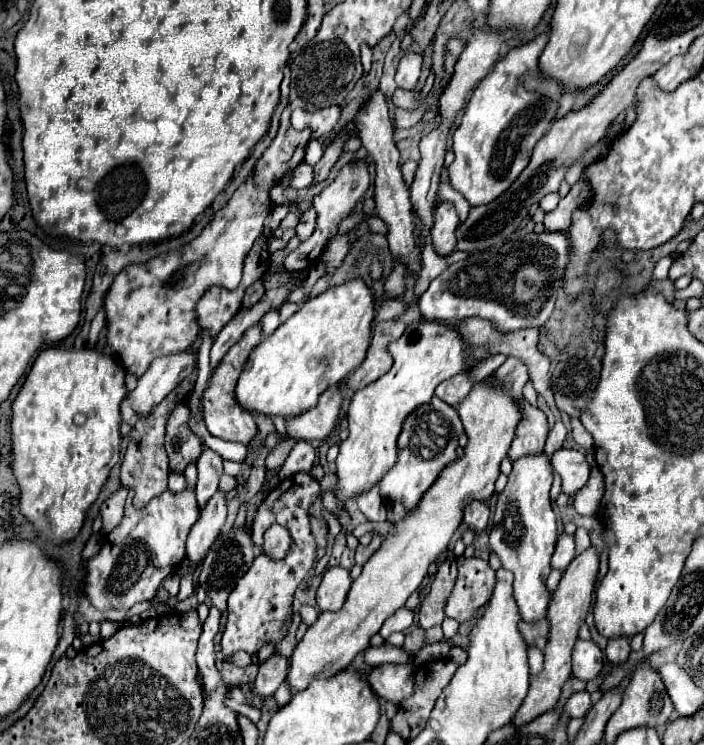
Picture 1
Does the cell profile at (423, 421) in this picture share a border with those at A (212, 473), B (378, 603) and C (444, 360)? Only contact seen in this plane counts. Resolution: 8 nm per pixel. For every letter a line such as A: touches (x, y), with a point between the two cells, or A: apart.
A: apart
B: touches (432, 485)
C: touches (398, 436)

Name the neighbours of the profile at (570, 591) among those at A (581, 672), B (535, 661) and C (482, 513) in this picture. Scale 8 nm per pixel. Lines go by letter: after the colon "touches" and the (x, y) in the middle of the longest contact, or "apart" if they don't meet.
A: touches (571, 656)
B: touches (543, 666)
C: apart

